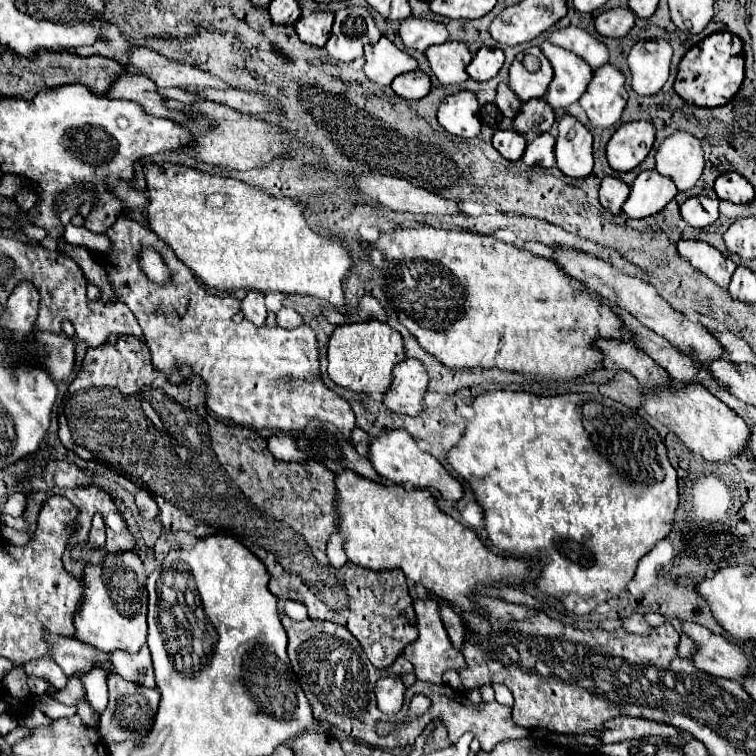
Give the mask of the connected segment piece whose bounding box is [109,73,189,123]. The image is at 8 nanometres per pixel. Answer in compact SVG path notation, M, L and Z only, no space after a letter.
M139 73L121 75L117 85L113 85L113 89L109 89L109 97L137 101L149 115L155 115L155 117L167 117L167 119L173 119L179 123L185 123L189 119L189 113L173 111L165 105L165 99L159 95L155 81L149 79L147 75L139 75Z

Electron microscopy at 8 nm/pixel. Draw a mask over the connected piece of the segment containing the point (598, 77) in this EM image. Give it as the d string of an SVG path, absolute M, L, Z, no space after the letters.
M613 63L595 69L579 103L595 127L611 127L617 123L627 103L623 71Z

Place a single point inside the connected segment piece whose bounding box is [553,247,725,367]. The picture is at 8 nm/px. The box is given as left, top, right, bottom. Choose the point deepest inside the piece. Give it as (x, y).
(640, 299)

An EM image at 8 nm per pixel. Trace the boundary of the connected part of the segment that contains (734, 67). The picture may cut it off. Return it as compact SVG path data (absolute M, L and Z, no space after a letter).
M717 31L707 35L703 41L693 45L679 63L675 79L675 91L687 101L699 107L719 107L735 97L745 79L743 41L739 35L729 31Z

